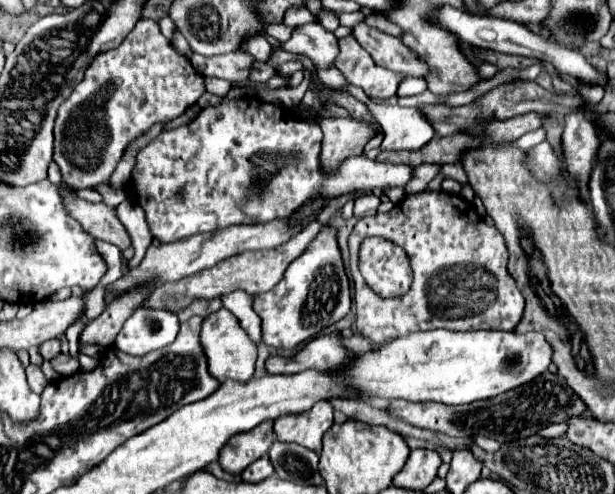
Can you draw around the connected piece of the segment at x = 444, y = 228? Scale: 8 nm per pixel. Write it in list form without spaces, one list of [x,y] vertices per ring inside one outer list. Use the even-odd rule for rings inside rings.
[[[422,191],[408,195],[404,201],[392,207],[390,213],[376,213],[372,217],[362,217],[354,225],[350,237],[350,273],[354,281],[354,301],[356,301],[356,327],[358,331],[374,341],[376,345],[390,343],[396,337],[404,337],[426,329],[450,329],[450,331],[474,331],[474,329],[500,329],[514,331],[524,315],[524,297],[516,287],[514,277],[508,273],[508,251],[498,229],[486,225],[476,213],[476,207],[464,201],[460,195],[450,195],[444,191]],[[378,235],[396,245],[400,245],[410,259],[414,281],[410,291],[398,299],[378,297],[362,279],[358,271],[358,249],[364,237]]]

